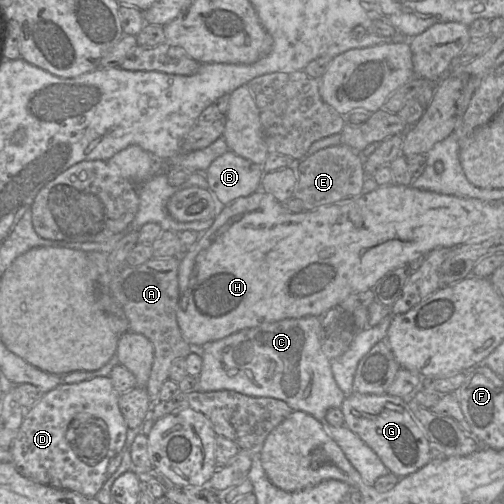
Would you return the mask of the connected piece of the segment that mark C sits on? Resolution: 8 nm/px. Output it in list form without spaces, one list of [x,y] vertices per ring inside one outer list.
[[[308,315],[263,323],[257,327],[240,330],[220,340],[208,342],[202,346],[202,369],[196,391],[231,390],[251,397],[275,398],[284,401],[293,411],[302,411],[311,415],[321,423],[325,433],[341,448],[363,481],[373,486],[378,478],[390,473],[387,467],[377,454],[349,428],[346,426],[334,427],[326,420],[327,411],[332,408],[340,408],[346,395],[334,379],[331,361],[322,352],[320,330],[321,317]]]

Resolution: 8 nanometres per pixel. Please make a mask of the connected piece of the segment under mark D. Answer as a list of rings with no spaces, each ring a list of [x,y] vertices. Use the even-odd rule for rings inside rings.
[[[108,376],[75,384],[60,384],[45,393],[33,408],[24,409],[22,424],[10,446],[12,463],[17,471],[23,477],[39,484],[75,492],[85,497],[95,497],[108,480],[106,471],[111,459],[122,454],[128,439],[129,428],[118,405],[119,396]],[[91,418],[102,419],[108,431],[103,431],[100,426],[87,422]],[[75,419],[78,419],[81,425],[67,431]]]

